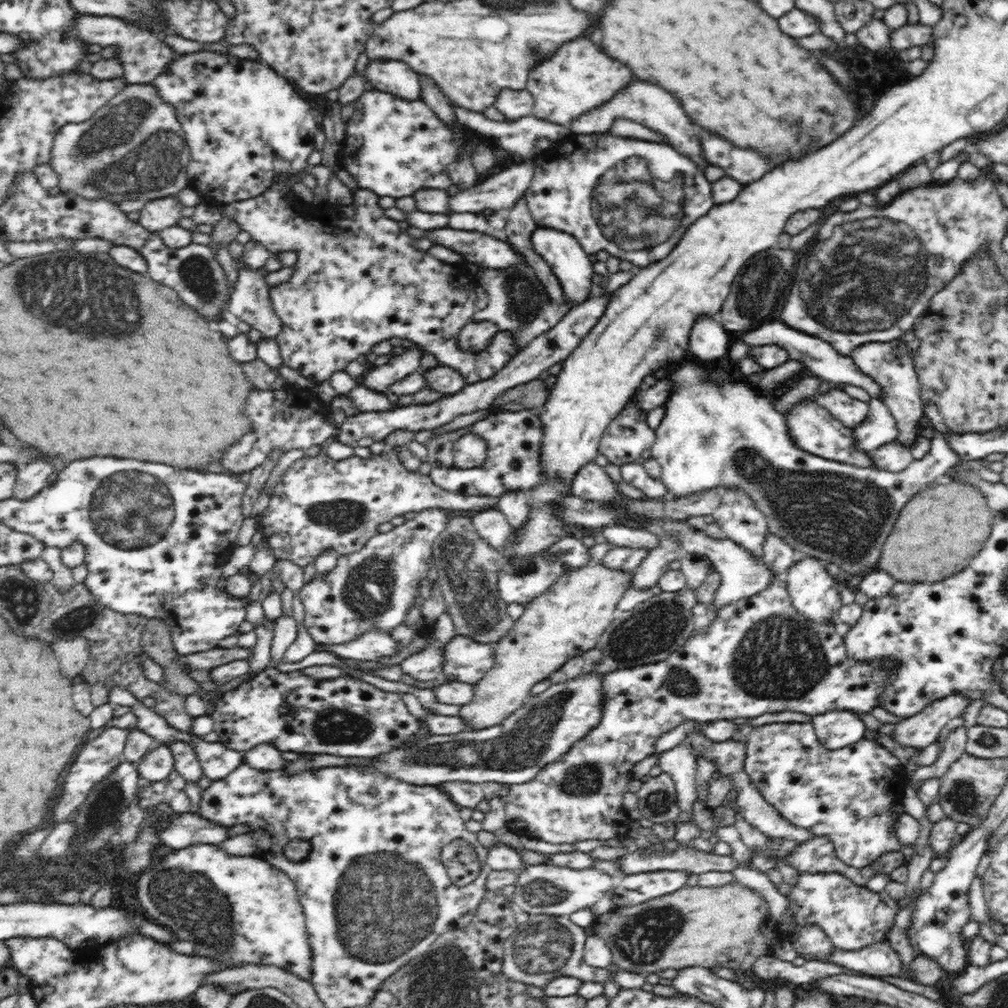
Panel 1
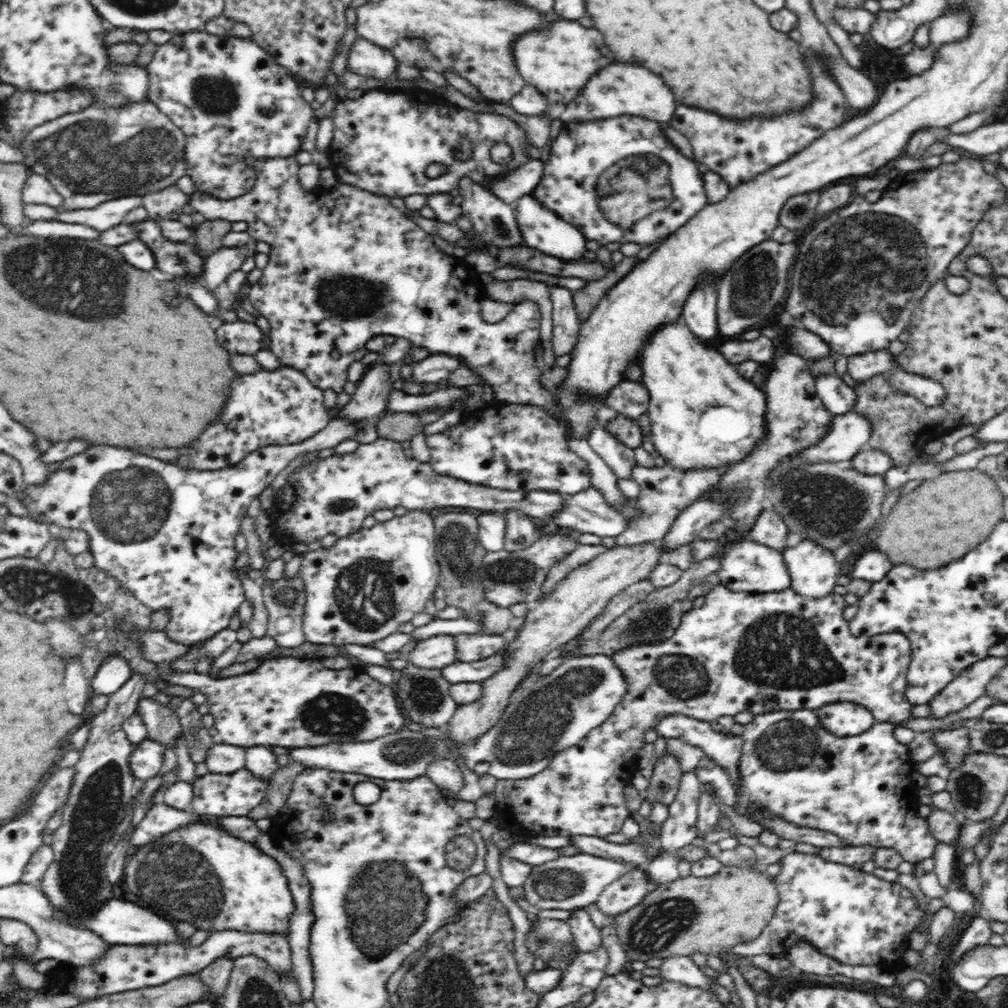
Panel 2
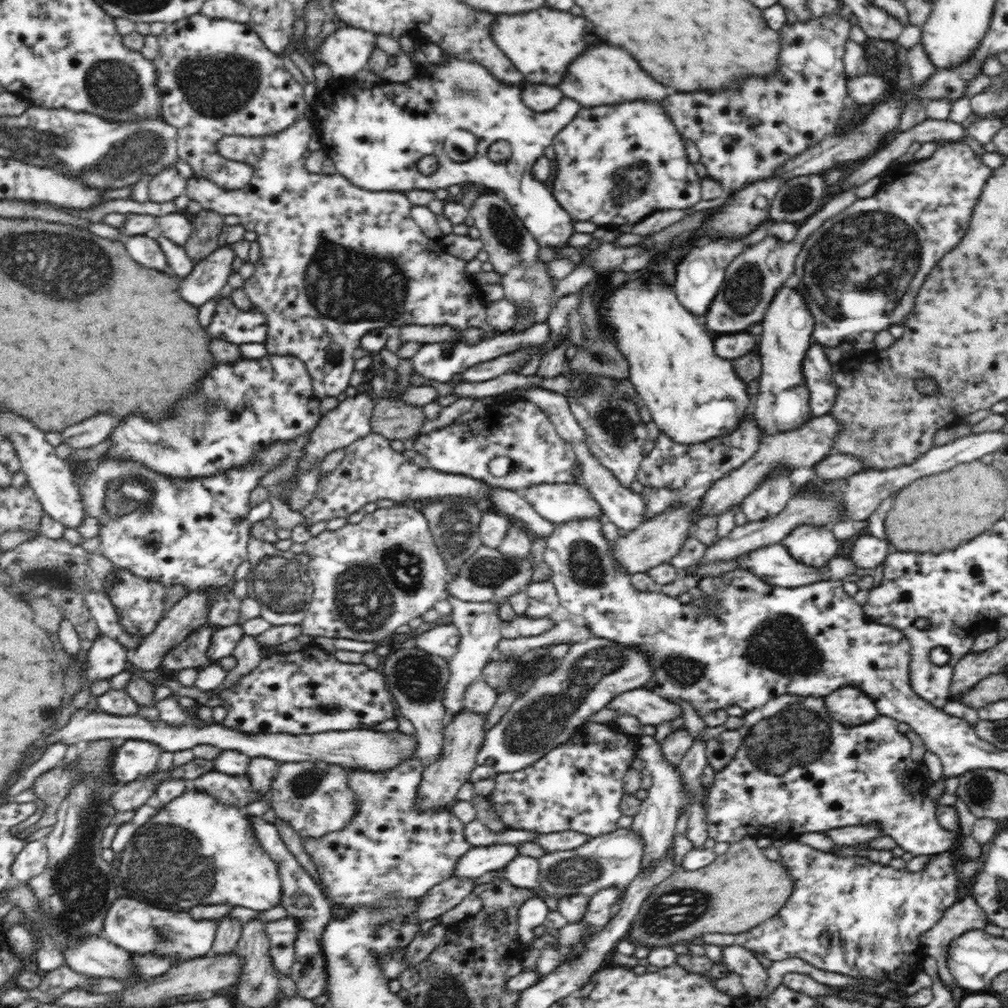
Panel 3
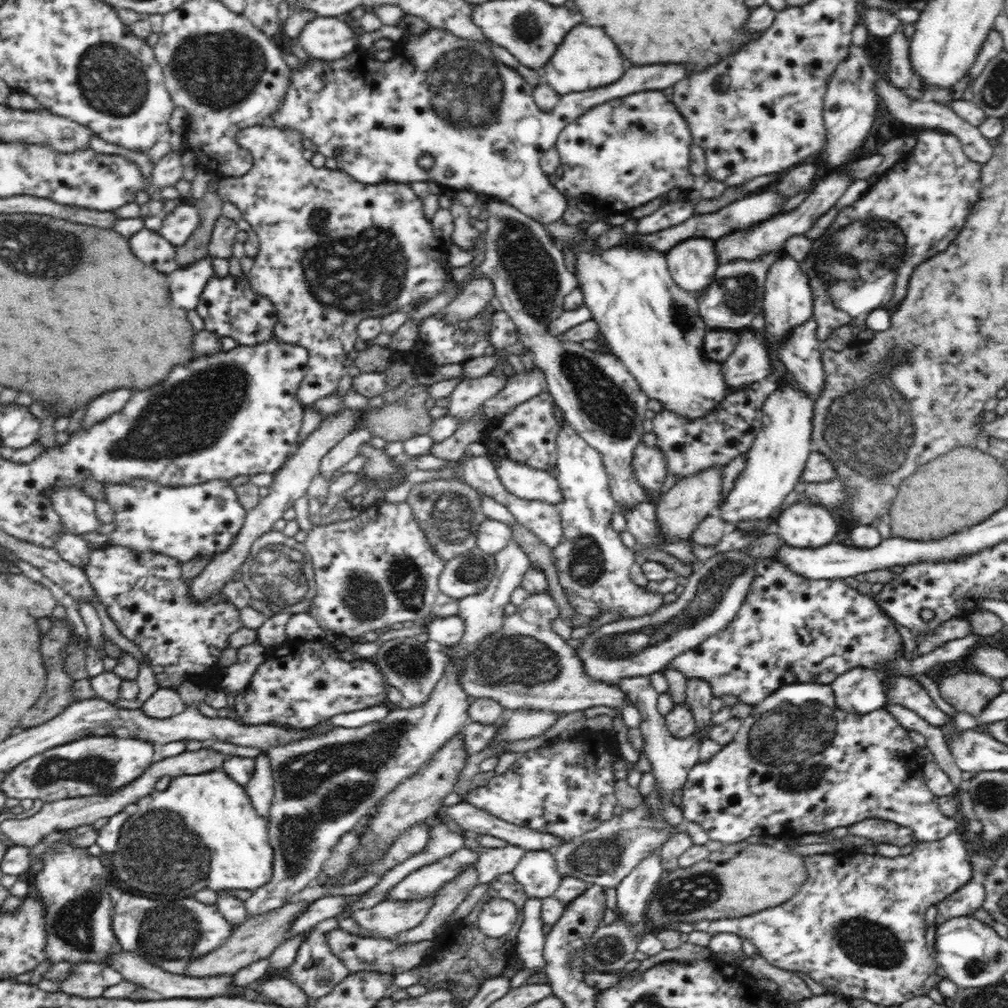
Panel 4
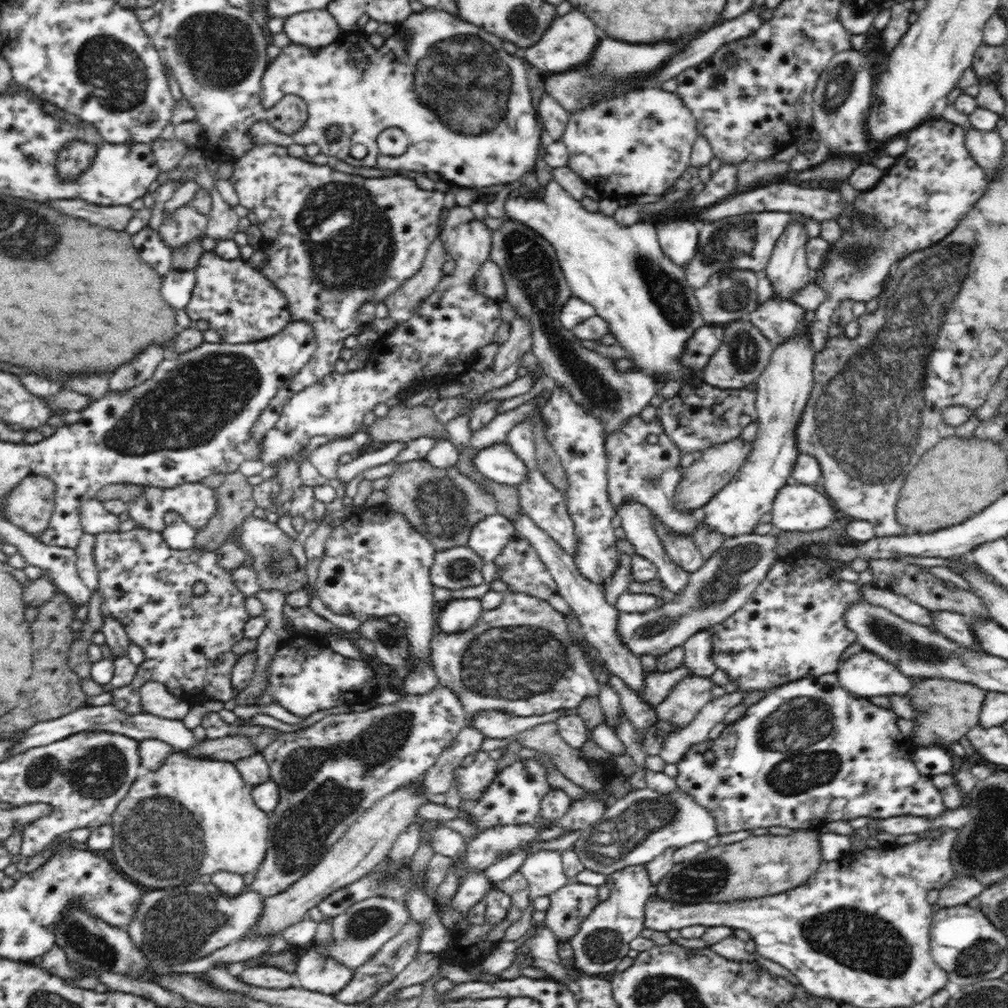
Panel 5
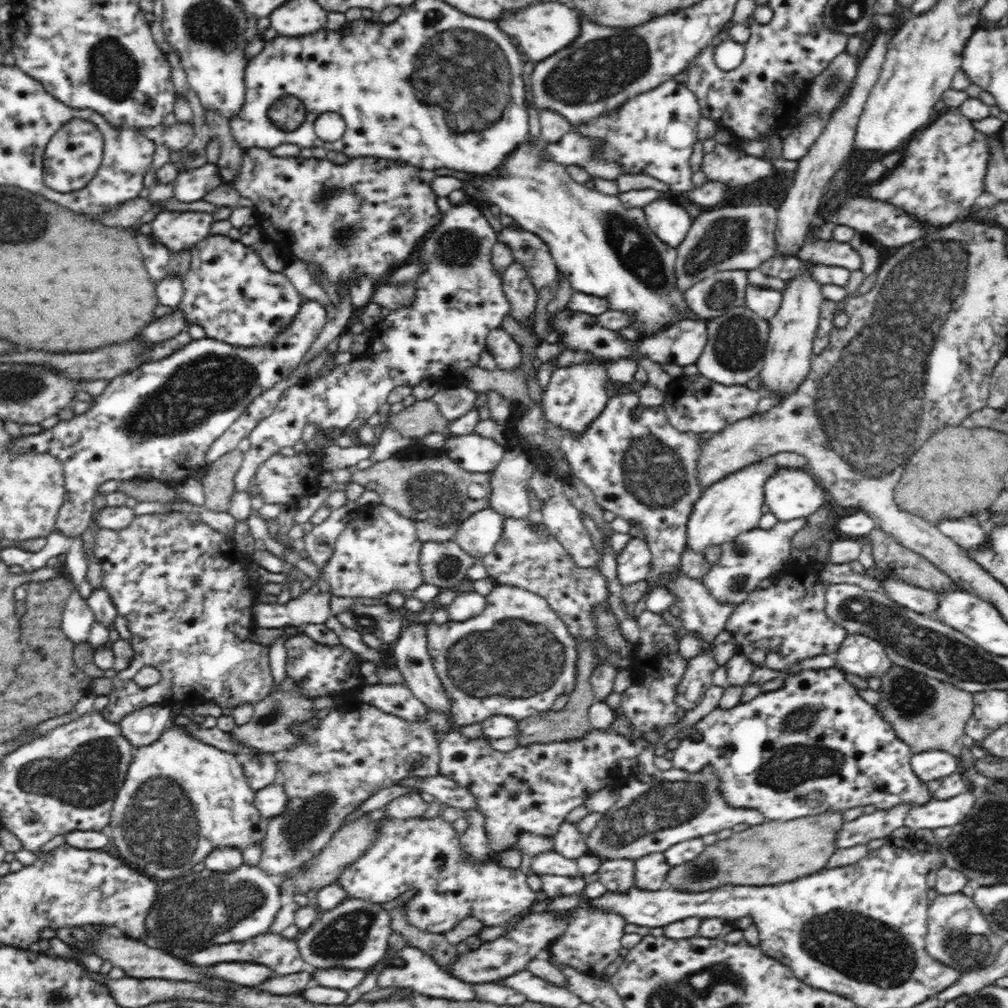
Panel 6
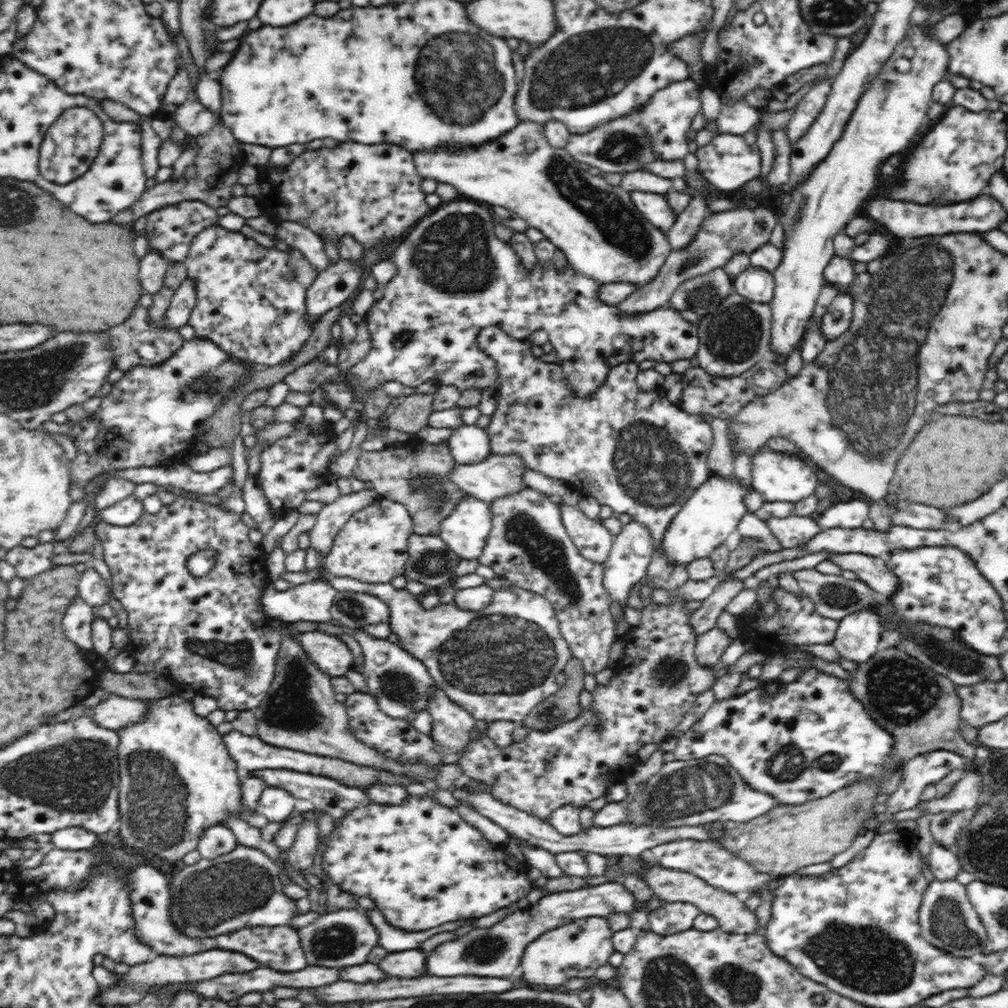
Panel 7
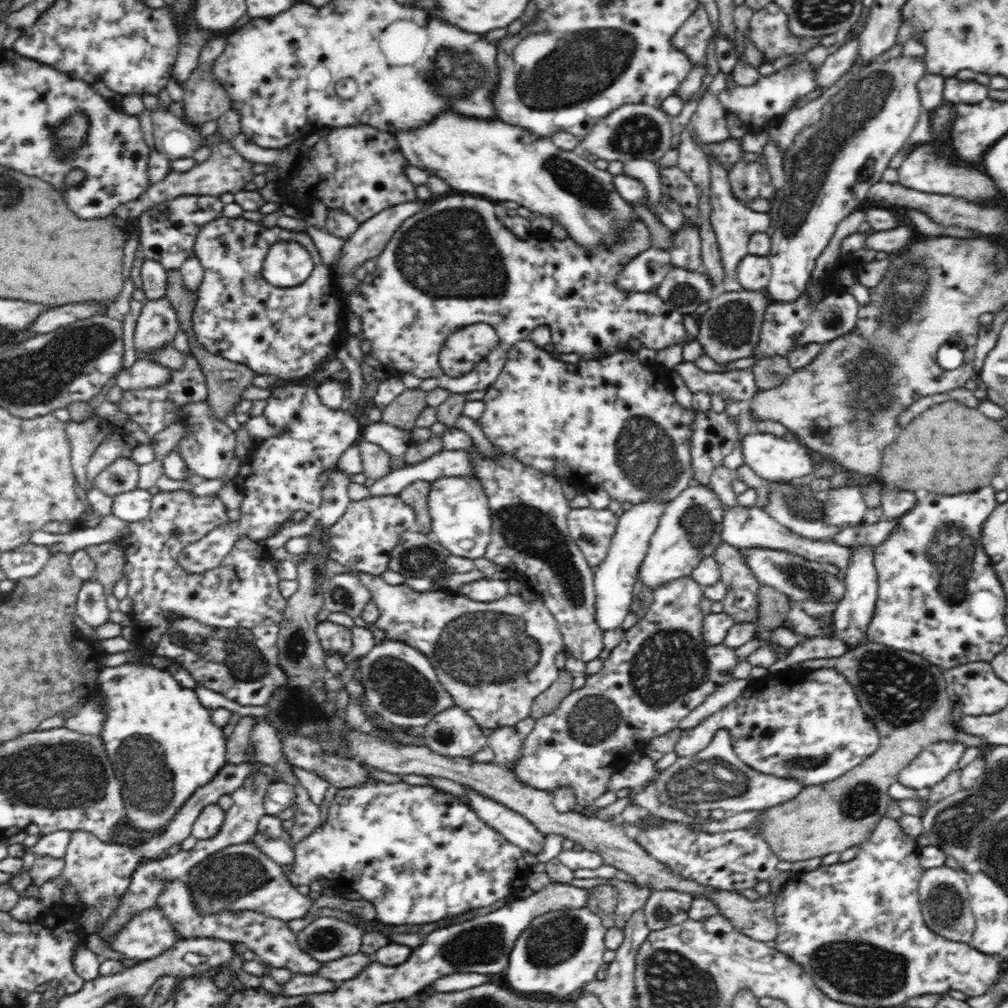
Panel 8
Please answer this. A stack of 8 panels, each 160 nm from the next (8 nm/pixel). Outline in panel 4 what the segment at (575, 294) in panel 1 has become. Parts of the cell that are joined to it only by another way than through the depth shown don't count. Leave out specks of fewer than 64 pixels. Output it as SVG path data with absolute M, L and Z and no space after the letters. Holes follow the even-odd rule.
M429 26L428 32L424 34L411 34L407 37L405 47L402 43L395 47L396 55L389 62L379 62L376 58L372 59L369 50L364 50L359 47L352 55L347 58L333 61L324 62L316 61L312 58L307 63L301 64L301 70L293 70L292 76L290 76L290 84L288 84L288 90L284 92L284 100L282 105L278 108L276 114L270 116L268 124L276 125L276 127L282 127L286 129L296 129L302 133L302 138L310 139L312 144L318 146L318 151L321 152L327 159L335 158L337 163L336 170L344 171L349 174L354 180L364 184L380 184L380 183L400 183L410 184L411 182L434 182L434 184L442 187L470 188L474 192L482 192L482 194L496 194L500 196L501 203L505 203L515 207L516 210L522 212L522 214L529 216L536 222L539 222L543 227L546 224L552 224L556 222L558 218L562 218L566 212L567 202L564 195L550 183L548 175L541 169L541 158L546 150L554 147L558 136L561 135L562 130L567 124L572 124L576 118L582 116L584 112L588 111L589 108L594 108L600 104L604 104L606 101L612 99L622 98L634 94L635 92L644 92L650 90L662 91L665 88L673 87L679 80L686 78L686 68L684 66L632 66L626 70L626 74L608 84L608 86L602 86L602 88L592 88L592 90L586 90L584 92L570 92L561 96L560 104L552 112L542 112L538 105L533 99L533 87L525 81L521 71L508 68L498 61L494 57L491 48L485 42L478 42L477 40L466 40L465 38L458 38L445 30L439 28L432 28ZM430 152L434 159L436 159L436 166L428 172L428 170L422 170L418 166L418 159L423 153Z

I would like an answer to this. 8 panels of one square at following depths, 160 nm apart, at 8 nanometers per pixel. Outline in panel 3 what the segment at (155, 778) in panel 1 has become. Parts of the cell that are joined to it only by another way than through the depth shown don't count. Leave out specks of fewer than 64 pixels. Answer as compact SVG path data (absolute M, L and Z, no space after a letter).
M125 740L114 750L110 771L120 785L148 776L156 770L158 758L164 750L147 740Z

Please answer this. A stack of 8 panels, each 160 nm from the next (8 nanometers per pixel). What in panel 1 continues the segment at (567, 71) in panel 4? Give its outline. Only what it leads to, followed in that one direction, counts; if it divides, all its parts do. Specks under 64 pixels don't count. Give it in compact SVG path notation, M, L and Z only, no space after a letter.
M632 80L616 96L612 96L612 100L604 102L602 106L594 108L594 110L590 110L582 116L578 116L574 122L570 122L569 126L575 134L600 134L607 132L618 118L634 120L634 122L658 132L664 137L664 143L677 150L682 156L687 156L690 160L693 160L700 170L704 171L704 168L709 165L706 157L702 155L702 143L700 143L698 133L696 133L696 125L684 114L678 100L670 92L666 92L658 86L646 84L646 82Z

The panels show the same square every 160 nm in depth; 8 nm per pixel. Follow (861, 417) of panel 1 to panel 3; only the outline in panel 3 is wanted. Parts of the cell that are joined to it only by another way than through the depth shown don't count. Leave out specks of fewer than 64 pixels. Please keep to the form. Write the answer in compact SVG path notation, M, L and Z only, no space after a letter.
M810 345L806 358L802 360L804 383L810 391L810 405L813 417L828 415L838 395L838 385L834 382L832 364L824 354L824 345Z

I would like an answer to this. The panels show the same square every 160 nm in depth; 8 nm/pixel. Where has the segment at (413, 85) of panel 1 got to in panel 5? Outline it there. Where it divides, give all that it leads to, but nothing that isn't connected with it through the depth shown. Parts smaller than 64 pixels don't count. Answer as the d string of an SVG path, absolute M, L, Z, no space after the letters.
M327 10L298 12L284 19L283 32L291 42L308 48L330 46L344 33L336 19Z

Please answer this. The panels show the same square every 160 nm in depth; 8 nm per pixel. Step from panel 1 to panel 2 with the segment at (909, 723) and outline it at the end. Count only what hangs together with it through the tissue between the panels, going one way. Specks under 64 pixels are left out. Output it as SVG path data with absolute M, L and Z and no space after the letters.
M988 655L984 660L962 670L955 680L930 699L929 717L944 718L948 714L960 712L976 698L984 696L987 685L1006 666L1006 663L1007 657Z

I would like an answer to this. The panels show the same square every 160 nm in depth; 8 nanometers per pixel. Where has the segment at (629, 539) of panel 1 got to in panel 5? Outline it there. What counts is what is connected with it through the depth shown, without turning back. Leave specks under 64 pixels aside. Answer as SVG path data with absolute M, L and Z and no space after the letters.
M496 444L480 451L471 451L473 464L485 478L500 485L519 488L527 480L529 470L525 462L509 448L508 444Z

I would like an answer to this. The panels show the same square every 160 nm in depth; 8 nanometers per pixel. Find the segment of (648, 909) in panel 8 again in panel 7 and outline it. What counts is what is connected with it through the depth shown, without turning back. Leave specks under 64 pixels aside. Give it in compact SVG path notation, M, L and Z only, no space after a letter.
M667 903L662 909L650 912L649 930L662 936L679 934L692 929L700 914L699 909L690 903Z

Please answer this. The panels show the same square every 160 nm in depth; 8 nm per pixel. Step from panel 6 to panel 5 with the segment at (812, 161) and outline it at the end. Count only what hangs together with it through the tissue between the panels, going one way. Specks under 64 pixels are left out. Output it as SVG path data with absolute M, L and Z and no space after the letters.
M794 214L794 220L786 226L786 230L780 234L776 240L770 260L767 262L765 268L765 275L773 286L773 298L780 300L792 301L794 292L802 290L804 286L808 286L812 282L812 269L807 265L806 258L806 243L809 240L805 226L801 222L804 216Z

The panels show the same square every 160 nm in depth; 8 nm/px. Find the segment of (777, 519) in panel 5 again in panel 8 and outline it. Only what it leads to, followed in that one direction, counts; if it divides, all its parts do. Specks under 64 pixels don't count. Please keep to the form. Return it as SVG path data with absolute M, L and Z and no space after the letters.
M766 433L747 435L742 441L742 453L746 464L758 477L768 483L780 483L783 487L793 487L795 479L806 477L815 469L809 451L796 438L778 438Z

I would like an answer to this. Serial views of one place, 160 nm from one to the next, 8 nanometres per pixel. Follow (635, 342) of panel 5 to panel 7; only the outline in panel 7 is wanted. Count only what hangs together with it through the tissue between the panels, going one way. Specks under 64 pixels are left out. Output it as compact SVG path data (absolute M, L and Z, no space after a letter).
M521 121L518 126L514 126L510 132L506 132L504 136L498 136L496 140L492 142L486 142L482 146L474 146L474 148L466 148L466 150L460 150L460 152L446 152L446 150L416 150L412 152L412 157L414 157L414 164L418 174L422 178L430 178L437 180L439 183L451 184L458 189L460 194L464 194L466 198L474 198L474 202L488 202L492 206L500 206L508 209L510 213L517 214L518 217L526 220L526 224L530 228L535 228L539 230L546 239L550 240L554 244L555 248L559 248L564 252L567 258L567 266L572 270L575 270L578 274L583 274L592 280L595 280L598 284L612 284L612 282L632 282L639 289L648 284L650 280L654 280L654 276L658 276L660 268L664 266L666 258L673 251L668 242L668 237L666 234L656 228L644 215L642 212L636 208L633 200L630 198L630 193L626 192L621 185L613 186L608 184L608 182L600 175L592 175L588 170L582 168L582 164L577 160L574 160L570 156L565 148L553 147L546 138L543 131L542 124L538 124L532 121Z

